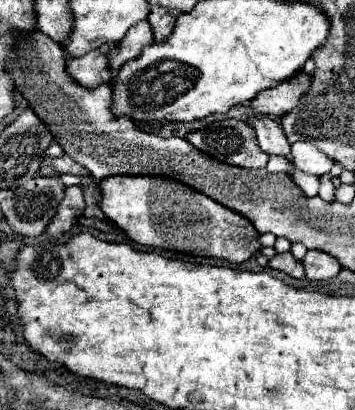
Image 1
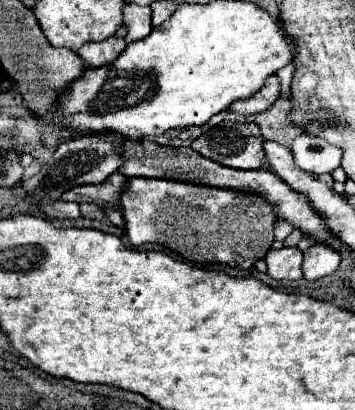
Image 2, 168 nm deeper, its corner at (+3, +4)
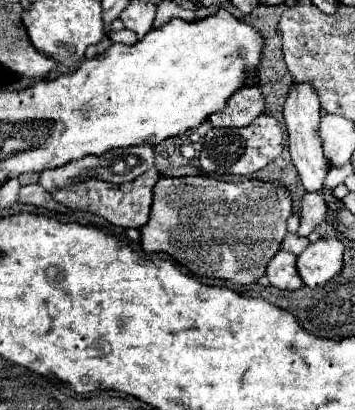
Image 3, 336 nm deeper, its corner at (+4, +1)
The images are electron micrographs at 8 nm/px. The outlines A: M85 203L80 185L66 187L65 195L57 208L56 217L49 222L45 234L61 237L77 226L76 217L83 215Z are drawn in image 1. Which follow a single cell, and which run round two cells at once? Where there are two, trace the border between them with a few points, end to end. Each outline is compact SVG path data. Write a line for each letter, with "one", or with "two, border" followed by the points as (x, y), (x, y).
A: one

